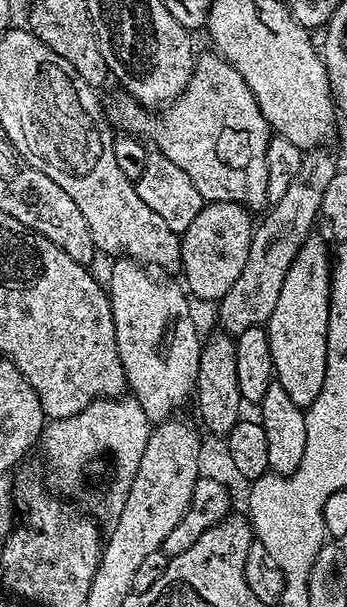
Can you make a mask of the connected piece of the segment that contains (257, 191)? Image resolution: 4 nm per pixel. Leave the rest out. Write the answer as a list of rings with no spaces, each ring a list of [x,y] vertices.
[[[207,50],[203,56],[201,53],[201,55],[197,57],[194,72],[190,76],[188,86],[182,91],[182,95],[165,109],[166,117],[158,116],[162,114],[155,114],[151,109],[142,107],[142,105],[133,98],[123,99],[124,100],[120,101],[118,104],[118,120],[124,127],[126,127],[123,129],[125,129],[127,133],[133,134],[139,138],[147,138],[146,136],[151,136],[151,138],[154,139],[153,147],[157,149],[157,151],[162,152],[164,158],[172,158],[172,162],[176,162],[176,166],[180,166],[180,170],[184,170],[184,174],[188,174],[188,178],[192,178],[196,190],[200,190],[203,201],[213,202],[219,200],[220,202],[236,202],[251,210],[257,210],[257,208],[262,207],[262,209],[265,209],[267,207],[268,201],[266,199],[266,191],[268,190],[268,158],[266,157],[266,151],[268,150],[268,146],[272,139],[272,129],[270,123],[264,118],[264,114],[260,110],[260,106],[256,102],[252,90],[248,88],[248,82],[246,82],[240,74],[240,70],[233,68],[224,57],[218,55],[218,53],[213,50]]]

